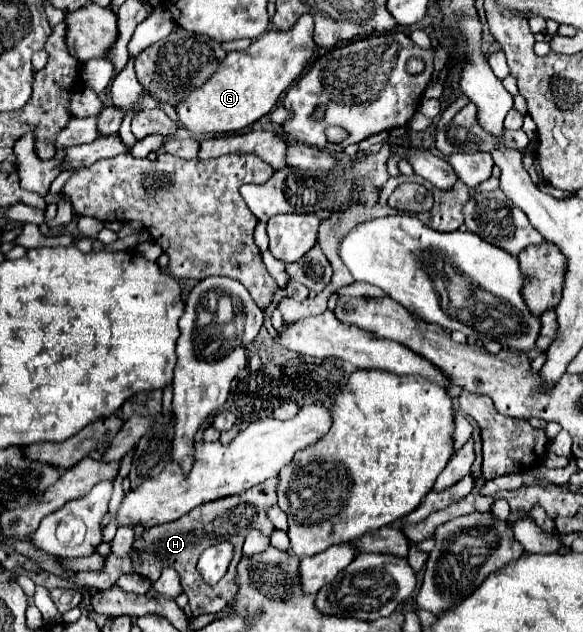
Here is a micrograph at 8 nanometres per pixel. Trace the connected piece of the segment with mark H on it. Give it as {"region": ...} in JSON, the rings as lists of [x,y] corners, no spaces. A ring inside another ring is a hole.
{"region":[[[270,478],[264,484],[246,490],[244,494],[234,494],[234,496],[228,496],[228,498],[218,498],[218,500],[212,500],[212,502],[204,502],[204,504],[196,506],[194,510],[190,510],[188,514],[184,514],[182,518],[178,518],[174,522],[152,526],[142,536],[142,540],[136,542],[136,546],[142,552],[142,564],[140,566],[132,566],[130,560],[118,558],[110,552],[106,556],[104,572],[78,572],[78,576],[70,582],[74,582],[76,586],[96,586],[100,590],[108,590],[116,584],[120,574],[140,574],[140,576],[148,578],[150,582],[156,582],[160,572],[166,566],[172,566],[180,576],[182,590],[188,596],[188,604],[190,604],[194,616],[220,612],[236,594],[236,566],[238,566],[240,556],[242,556],[244,538],[252,530],[258,530],[264,536],[272,536],[272,532],[274,532],[274,524],[268,518],[268,508],[276,504],[276,482],[278,482],[278,478]],[[222,540],[228,540],[228,542],[234,544],[234,560],[230,562],[230,568],[228,568],[226,576],[216,586],[210,586],[210,584],[204,584],[204,580],[196,572],[196,562],[206,548],[210,548],[210,546],[214,546],[216,542],[222,542]]]}

